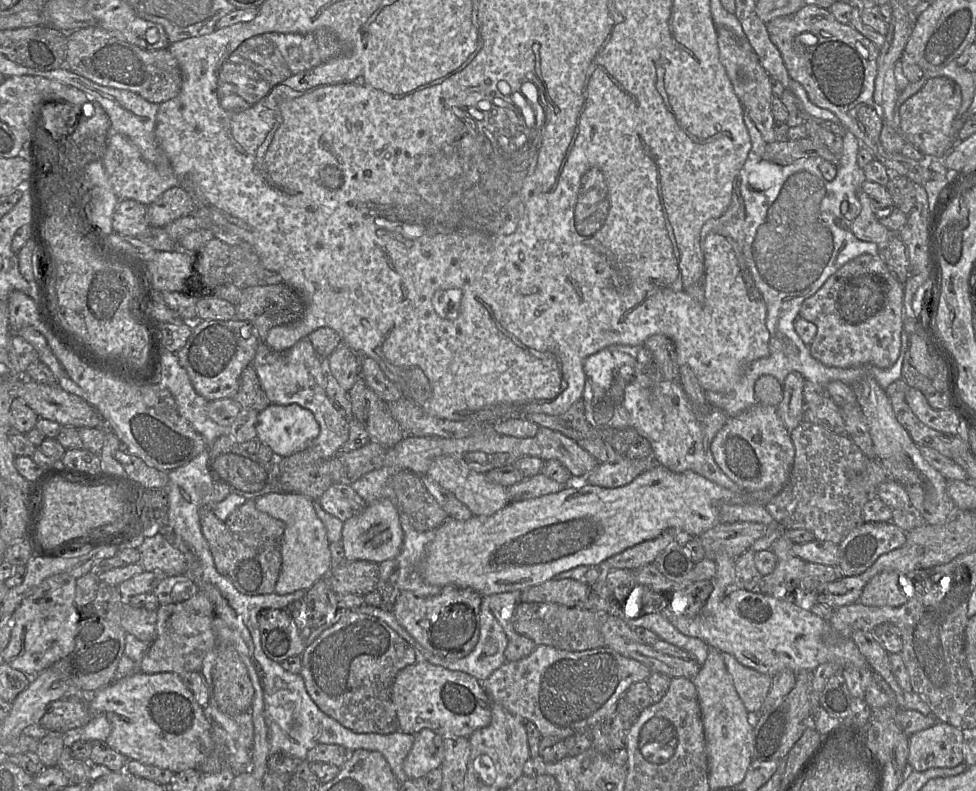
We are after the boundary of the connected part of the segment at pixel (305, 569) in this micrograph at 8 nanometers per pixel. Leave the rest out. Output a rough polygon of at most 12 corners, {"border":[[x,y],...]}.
{"border":[[268,493],[257,510],[285,524],[279,595],[309,590],[331,571],[314,501]]}

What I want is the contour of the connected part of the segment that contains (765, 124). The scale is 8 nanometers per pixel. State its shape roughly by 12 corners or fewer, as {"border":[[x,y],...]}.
{"border":[[716,27],[720,62],[766,143],[777,141],[771,77],[755,51]]}

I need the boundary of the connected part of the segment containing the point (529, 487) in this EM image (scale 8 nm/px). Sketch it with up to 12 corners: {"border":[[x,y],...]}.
{"border":[[540,473],[507,488],[512,503],[556,493],[567,484]]}

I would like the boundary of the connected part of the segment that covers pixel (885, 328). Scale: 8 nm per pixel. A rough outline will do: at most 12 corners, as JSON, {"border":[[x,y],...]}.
{"border":[[880,253],[801,305],[828,367],[890,368],[904,285]]}

